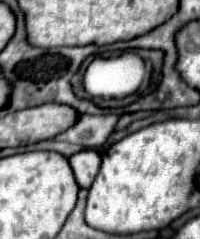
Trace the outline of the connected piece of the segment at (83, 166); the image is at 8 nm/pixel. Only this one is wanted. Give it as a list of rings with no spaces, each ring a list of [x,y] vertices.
[[[81,150],[73,156],[69,156],[69,164],[73,168],[77,184],[81,188],[89,188],[97,176],[97,172],[99,172],[101,154],[97,150]]]

